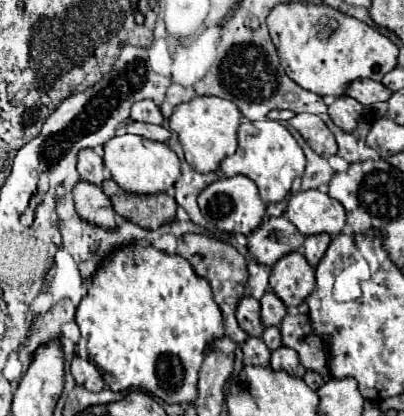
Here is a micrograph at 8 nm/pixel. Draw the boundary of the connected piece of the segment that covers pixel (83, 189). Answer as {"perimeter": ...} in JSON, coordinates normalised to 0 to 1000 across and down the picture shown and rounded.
{"perimeter":[[[196,435],[181,450],[181,478],[186,478],[186,502],[200,526],[250,541],[260,550],[290,546],[290,517],[280,507],[270,474],[250,459],[250,450],[215,435]]]}

